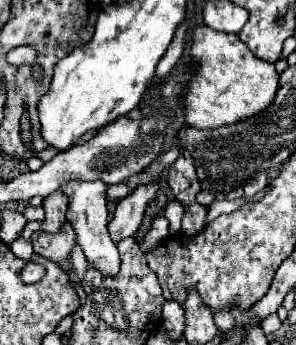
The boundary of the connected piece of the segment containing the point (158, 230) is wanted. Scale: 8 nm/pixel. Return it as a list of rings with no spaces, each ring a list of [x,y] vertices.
[[[156,215],[156,217],[152,219],[150,229],[146,231],[144,239],[138,243],[140,251],[142,251],[142,253],[148,253],[148,251],[152,251],[154,247],[158,247],[158,245],[166,239],[166,235],[168,235],[168,225],[170,225],[170,223],[166,221],[166,217]]]

